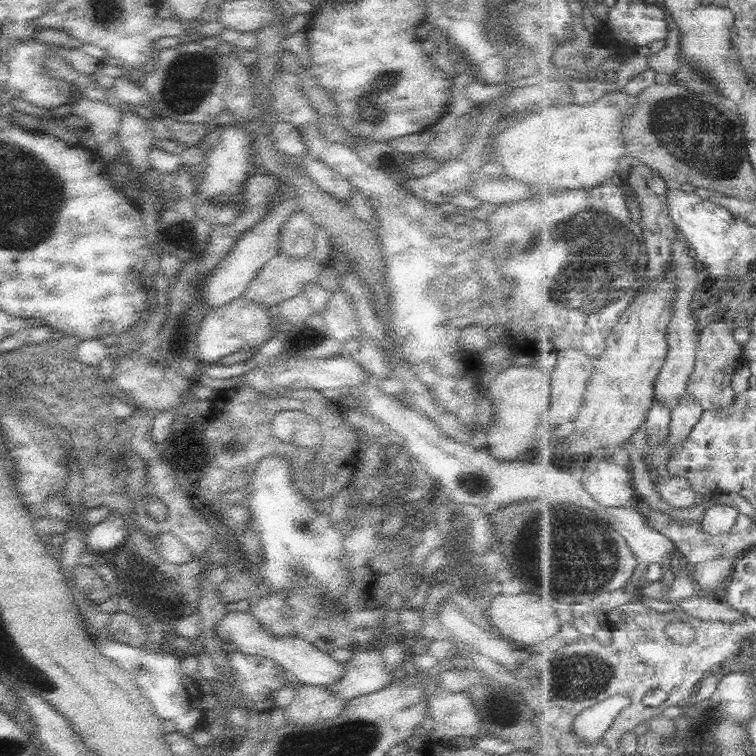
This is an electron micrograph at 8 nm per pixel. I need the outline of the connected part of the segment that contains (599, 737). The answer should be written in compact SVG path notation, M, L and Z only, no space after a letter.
M617 695L598 704L598 712L584 710L576 716L573 724L573 732L583 744L598 746L603 741L606 733L611 729L619 714L632 705L632 697Z

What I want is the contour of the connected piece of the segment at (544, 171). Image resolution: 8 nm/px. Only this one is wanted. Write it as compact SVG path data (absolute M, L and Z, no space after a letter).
M610 89L604 98L593 102L590 106L574 102L572 106L540 106L532 110L532 116L516 122L516 126L508 128L500 136L495 134L493 152L490 161L497 162L506 170L508 178L516 178L528 186L552 188L552 190L582 190L594 188L596 184L602 186L608 180L617 180L622 170L620 158L626 156L626 135L624 135L625 120L631 115L635 104L639 101L638 95L625 94L620 90Z

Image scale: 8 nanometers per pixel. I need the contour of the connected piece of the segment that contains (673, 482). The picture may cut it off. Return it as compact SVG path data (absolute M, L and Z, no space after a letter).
M674 475L672 478L656 476L655 492L676 509L687 509L700 502L700 496L693 484L686 478Z

